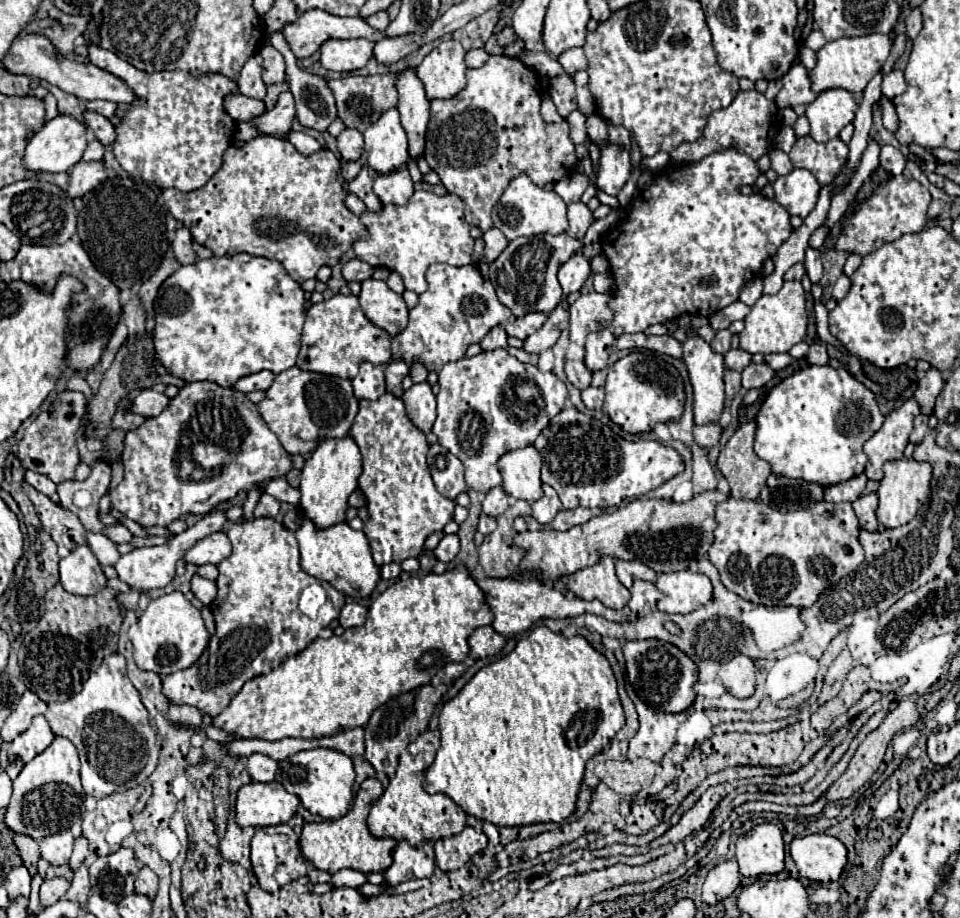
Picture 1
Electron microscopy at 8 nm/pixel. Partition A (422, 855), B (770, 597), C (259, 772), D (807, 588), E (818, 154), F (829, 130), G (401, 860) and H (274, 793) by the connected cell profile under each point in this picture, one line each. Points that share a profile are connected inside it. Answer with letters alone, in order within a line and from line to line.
A G
B D
C
E
F
H

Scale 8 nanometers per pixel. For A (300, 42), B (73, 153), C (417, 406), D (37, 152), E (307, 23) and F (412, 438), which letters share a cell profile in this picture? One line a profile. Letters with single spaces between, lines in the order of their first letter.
A E
B D
C
F

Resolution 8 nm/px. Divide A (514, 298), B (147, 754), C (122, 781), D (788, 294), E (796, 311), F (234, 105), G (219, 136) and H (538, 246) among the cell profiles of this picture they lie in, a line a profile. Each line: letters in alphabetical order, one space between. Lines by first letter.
A H
B C
D E
F
G

